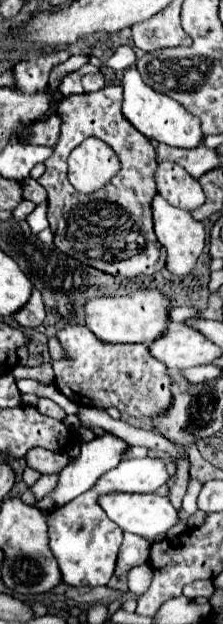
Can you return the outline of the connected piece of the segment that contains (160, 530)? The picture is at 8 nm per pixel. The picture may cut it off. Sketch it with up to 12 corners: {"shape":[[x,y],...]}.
{"shape":[[109,492],[99,506],[121,530],[163,540],[179,514],[159,494]]}

